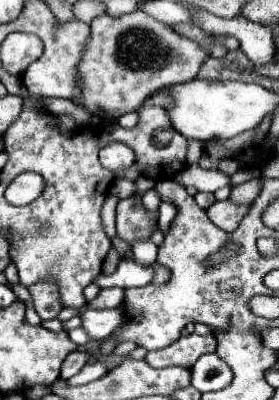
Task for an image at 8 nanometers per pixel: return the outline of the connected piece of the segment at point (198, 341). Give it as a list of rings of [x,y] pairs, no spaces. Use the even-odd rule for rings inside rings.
[[[189,334],[189,336],[181,336],[177,342],[169,344],[167,348],[155,350],[155,352],[147,352],[145,360],[149,362],[149,366],[153,368],[165,368],[165,366],[185,366],[185,368],[193,368],[193,362],[197,362],[197,358],[205,352],[213,352],[217,346],[217,340],[213,334],[209,336],[197,336],[197,334]]]

